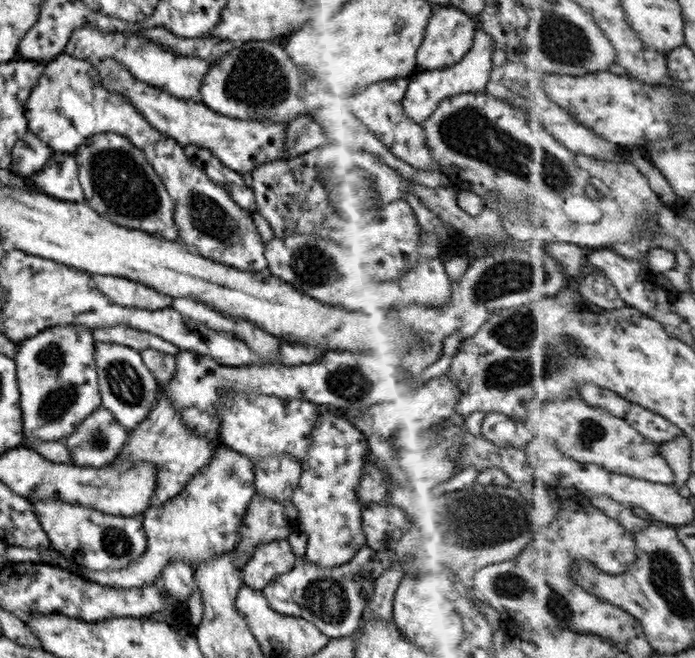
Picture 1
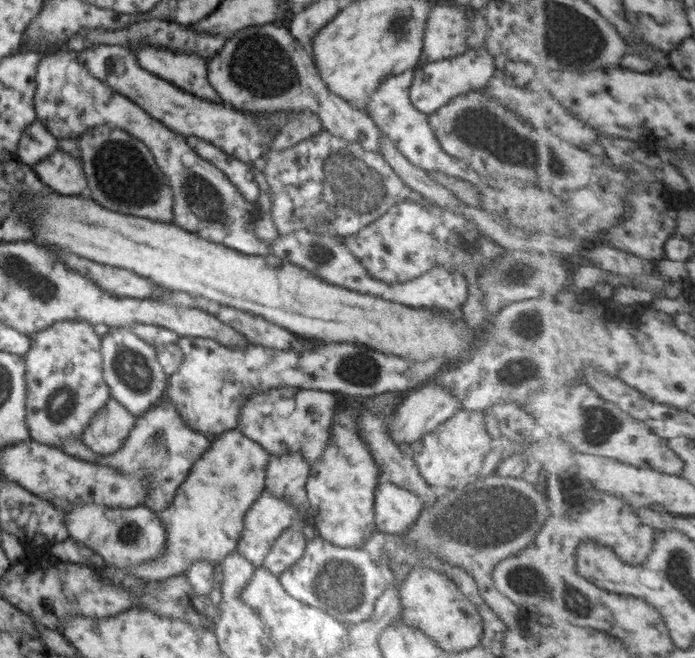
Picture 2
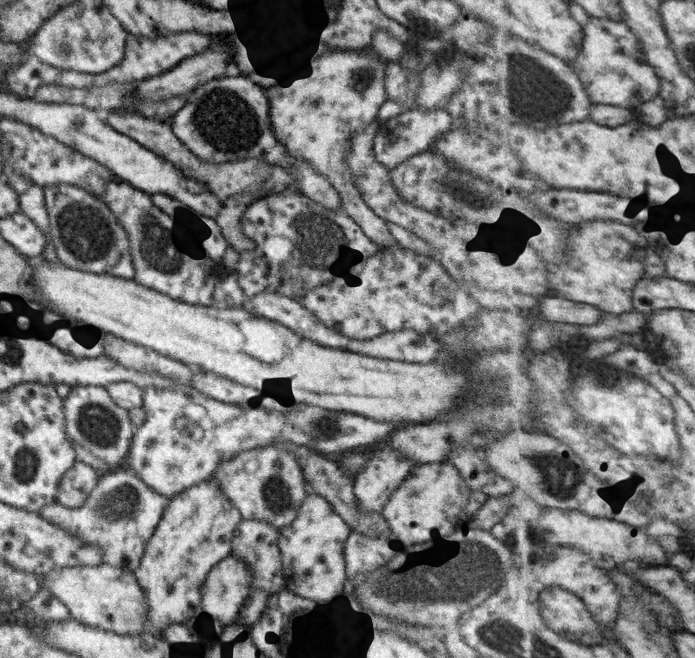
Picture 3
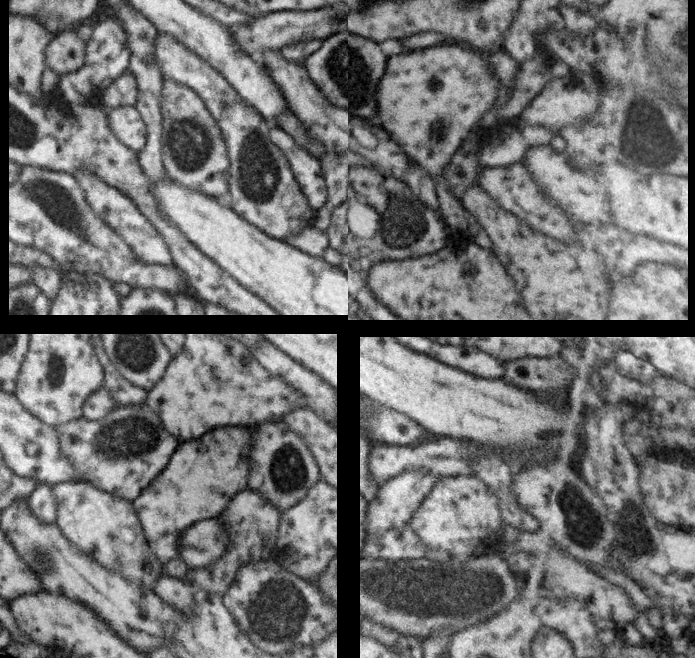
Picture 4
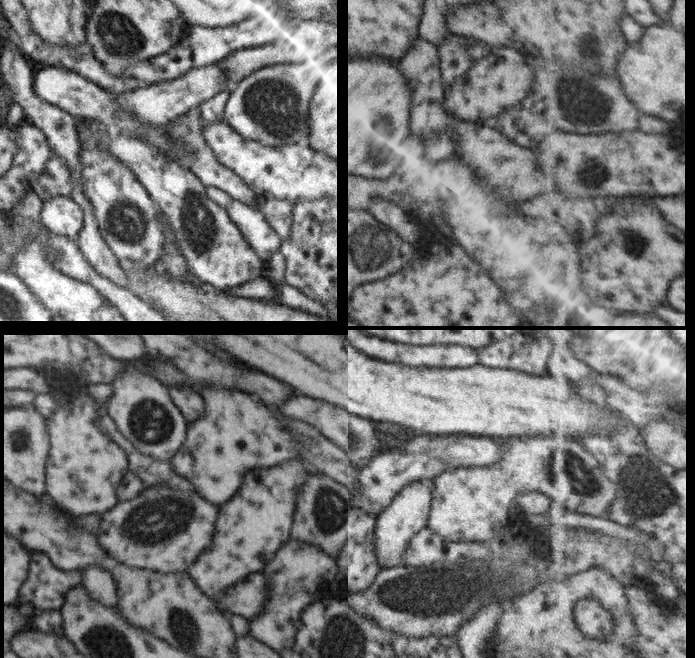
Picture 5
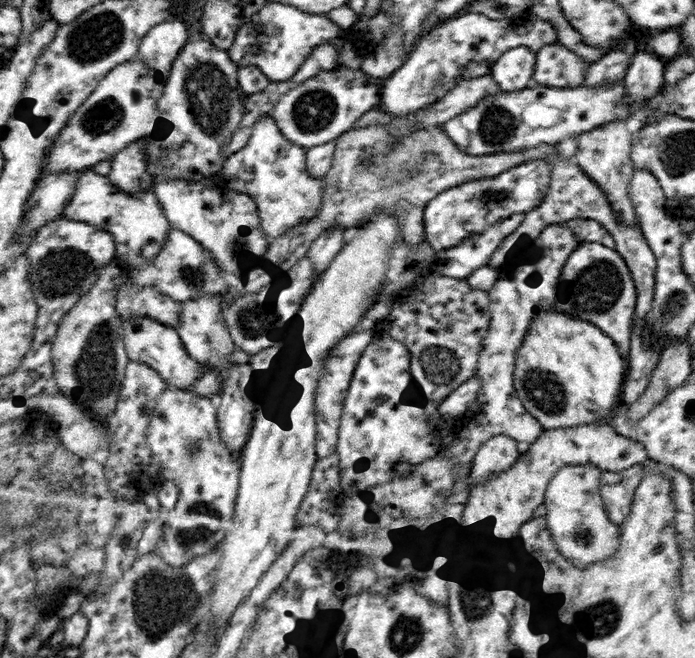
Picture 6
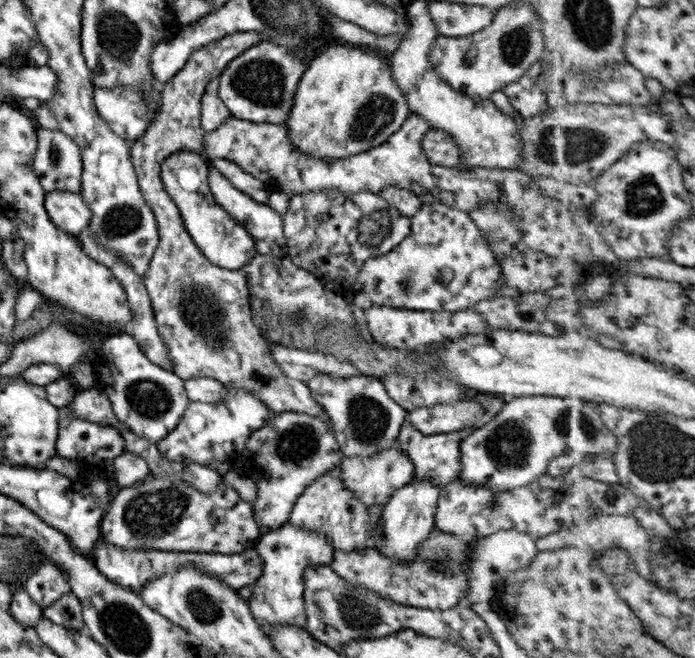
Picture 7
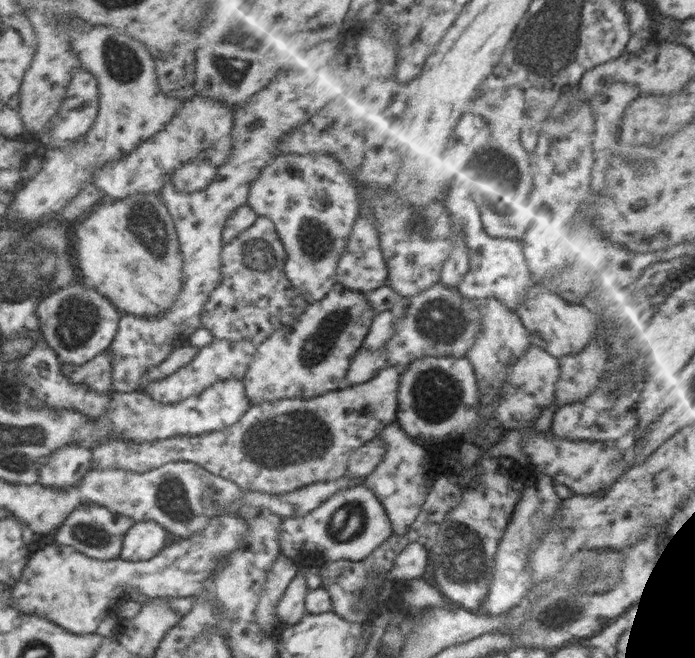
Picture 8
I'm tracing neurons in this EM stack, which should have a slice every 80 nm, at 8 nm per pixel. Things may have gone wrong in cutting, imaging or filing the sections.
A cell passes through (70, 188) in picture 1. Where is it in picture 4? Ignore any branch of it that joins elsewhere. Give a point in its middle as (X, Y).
(127, 126)

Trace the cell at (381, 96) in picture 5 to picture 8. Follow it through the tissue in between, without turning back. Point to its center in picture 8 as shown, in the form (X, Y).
(128, 250)

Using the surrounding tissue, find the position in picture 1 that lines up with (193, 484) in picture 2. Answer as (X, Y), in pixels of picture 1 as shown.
(181, 495)

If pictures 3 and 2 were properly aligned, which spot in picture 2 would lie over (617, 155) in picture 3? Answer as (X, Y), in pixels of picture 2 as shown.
(653, 103)

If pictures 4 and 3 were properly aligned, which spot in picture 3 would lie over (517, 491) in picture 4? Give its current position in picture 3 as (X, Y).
(482, 461)

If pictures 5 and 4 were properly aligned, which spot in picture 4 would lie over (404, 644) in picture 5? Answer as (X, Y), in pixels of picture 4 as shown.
(364, 633)

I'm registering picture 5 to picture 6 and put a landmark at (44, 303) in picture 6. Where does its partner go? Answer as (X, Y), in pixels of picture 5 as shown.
(366, 656)

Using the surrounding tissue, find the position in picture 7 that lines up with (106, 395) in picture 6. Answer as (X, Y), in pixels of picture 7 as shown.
(470, 543)

